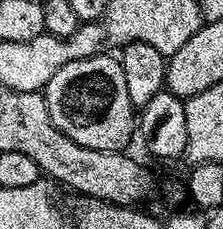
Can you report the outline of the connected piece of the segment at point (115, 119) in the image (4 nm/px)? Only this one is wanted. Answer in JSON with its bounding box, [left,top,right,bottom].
[42,52,134,152]

